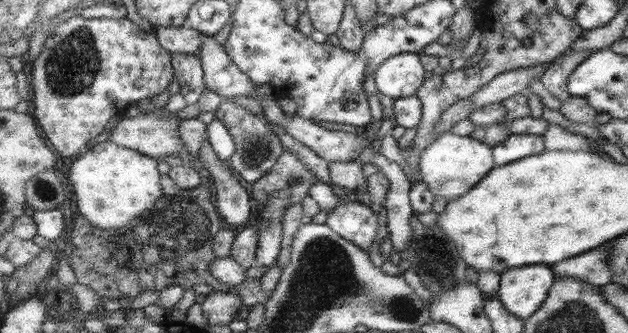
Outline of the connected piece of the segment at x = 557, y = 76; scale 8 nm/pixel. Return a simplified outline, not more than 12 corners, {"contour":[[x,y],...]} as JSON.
{"contour":[[593,52],[565,53],[542,76],[547,90],[562,101],[570,97],[569,76]]}

